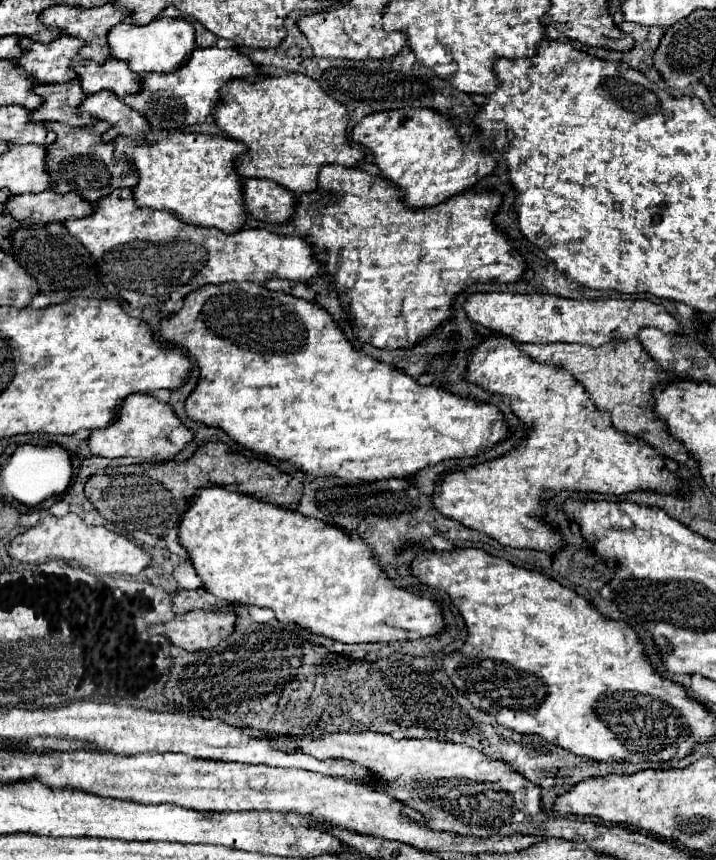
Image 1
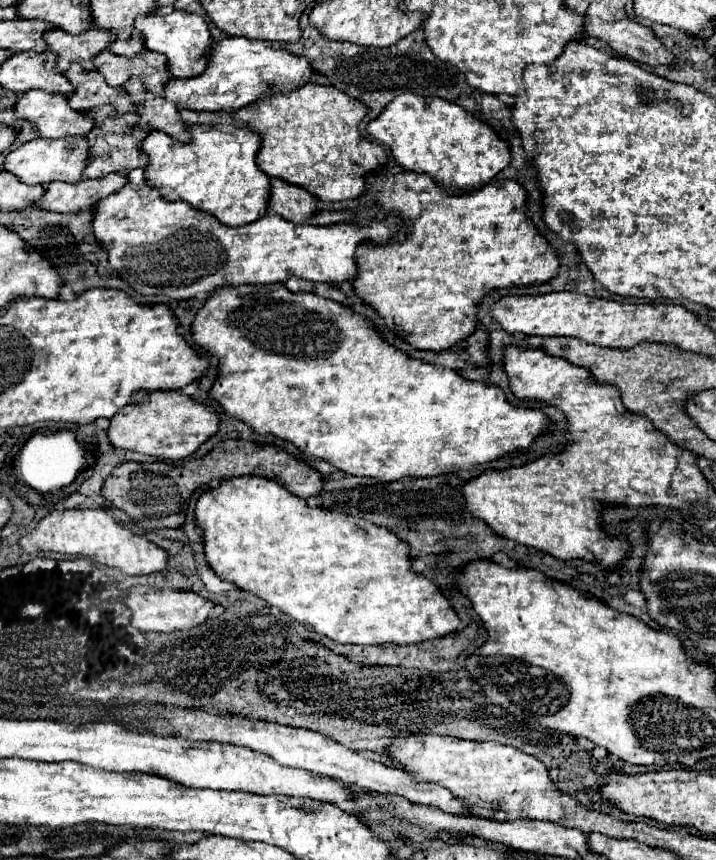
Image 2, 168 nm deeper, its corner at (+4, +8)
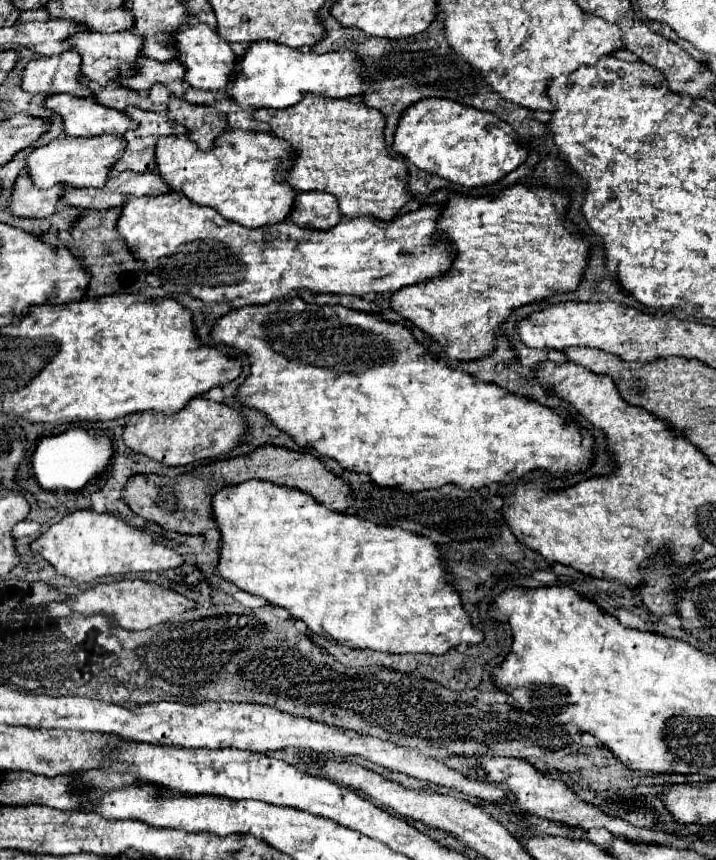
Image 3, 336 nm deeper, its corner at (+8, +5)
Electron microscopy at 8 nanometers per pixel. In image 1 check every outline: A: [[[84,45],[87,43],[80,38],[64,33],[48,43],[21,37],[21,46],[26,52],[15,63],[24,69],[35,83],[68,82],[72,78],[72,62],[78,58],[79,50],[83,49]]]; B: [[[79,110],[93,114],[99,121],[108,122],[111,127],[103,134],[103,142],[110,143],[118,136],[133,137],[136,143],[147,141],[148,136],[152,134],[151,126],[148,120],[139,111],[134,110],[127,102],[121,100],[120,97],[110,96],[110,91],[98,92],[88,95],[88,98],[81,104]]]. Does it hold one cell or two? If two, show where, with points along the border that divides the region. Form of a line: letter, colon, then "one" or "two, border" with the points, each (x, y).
A: one
B: one

